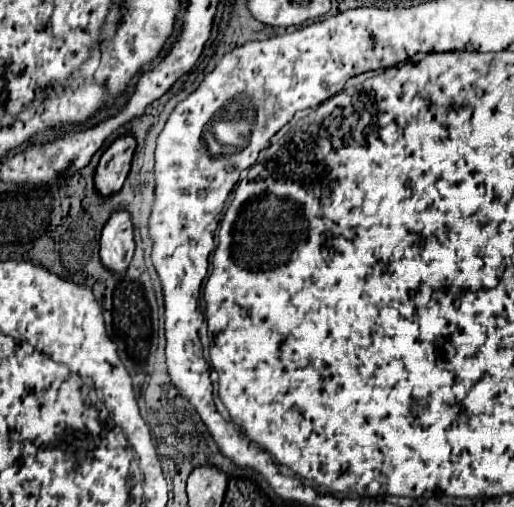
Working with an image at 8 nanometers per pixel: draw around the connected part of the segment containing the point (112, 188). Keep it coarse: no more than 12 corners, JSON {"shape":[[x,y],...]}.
{"shape":[[116,138],[104,150],[94,176],[102,196],[122,188],[136,138]]}

